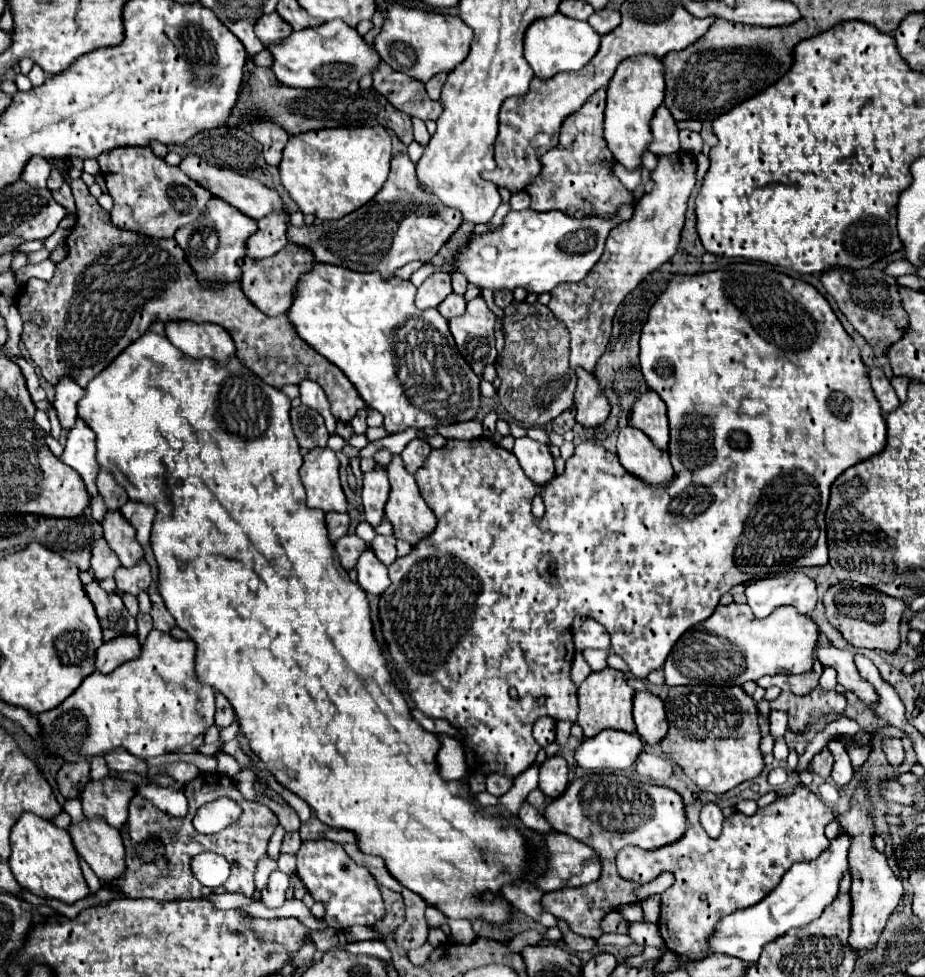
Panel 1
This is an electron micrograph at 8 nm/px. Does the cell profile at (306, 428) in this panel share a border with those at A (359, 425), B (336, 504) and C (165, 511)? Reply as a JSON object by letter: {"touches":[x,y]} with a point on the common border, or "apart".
{"A":"apart","B":{"touches":[314,447]},"C":{"touches":[293,430]}}

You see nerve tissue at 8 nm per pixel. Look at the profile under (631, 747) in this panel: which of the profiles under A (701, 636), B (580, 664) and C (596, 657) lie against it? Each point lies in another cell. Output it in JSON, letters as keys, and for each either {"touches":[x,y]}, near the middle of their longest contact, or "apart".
{"A":"apart","B":"apart","C":"apart"}

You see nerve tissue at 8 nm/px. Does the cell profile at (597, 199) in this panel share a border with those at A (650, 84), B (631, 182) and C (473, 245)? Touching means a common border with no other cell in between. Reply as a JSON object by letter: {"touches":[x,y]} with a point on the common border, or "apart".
{"A":{"touches":[602,128]},"B":{"touches":[620,180]},"C":{"touches":[583,216]}}

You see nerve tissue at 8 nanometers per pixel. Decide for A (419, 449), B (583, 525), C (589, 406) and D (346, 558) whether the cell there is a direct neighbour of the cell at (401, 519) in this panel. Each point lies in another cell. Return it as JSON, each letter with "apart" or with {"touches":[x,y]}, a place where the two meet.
{"A":{"touches":[405,466]},"B":{"touches":[428,506]},"C":"apart","D":"apart"}

